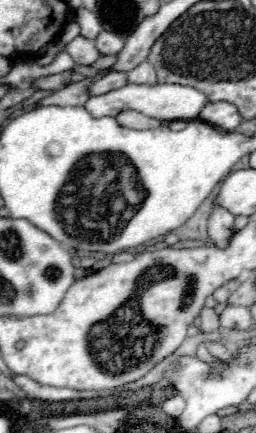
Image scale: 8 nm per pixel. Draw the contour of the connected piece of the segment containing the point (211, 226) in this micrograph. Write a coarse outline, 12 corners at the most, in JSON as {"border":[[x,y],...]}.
{"border":[[216,206],[208,218],[212,244],[220,248],[232,236],[234,216]]}

